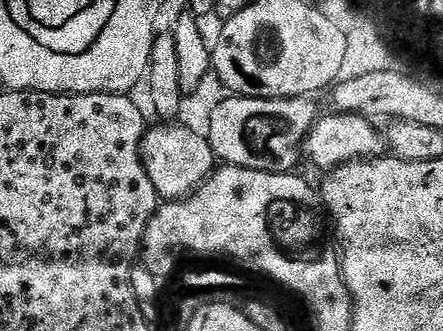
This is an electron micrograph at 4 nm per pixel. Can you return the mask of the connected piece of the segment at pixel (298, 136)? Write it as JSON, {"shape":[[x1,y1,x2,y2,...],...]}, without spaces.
{"shape":[[228,95,212,113,207,141,220,162,266,173,290,173,296,167,307,136,321,116,310,96,305,97,241,97]]}

